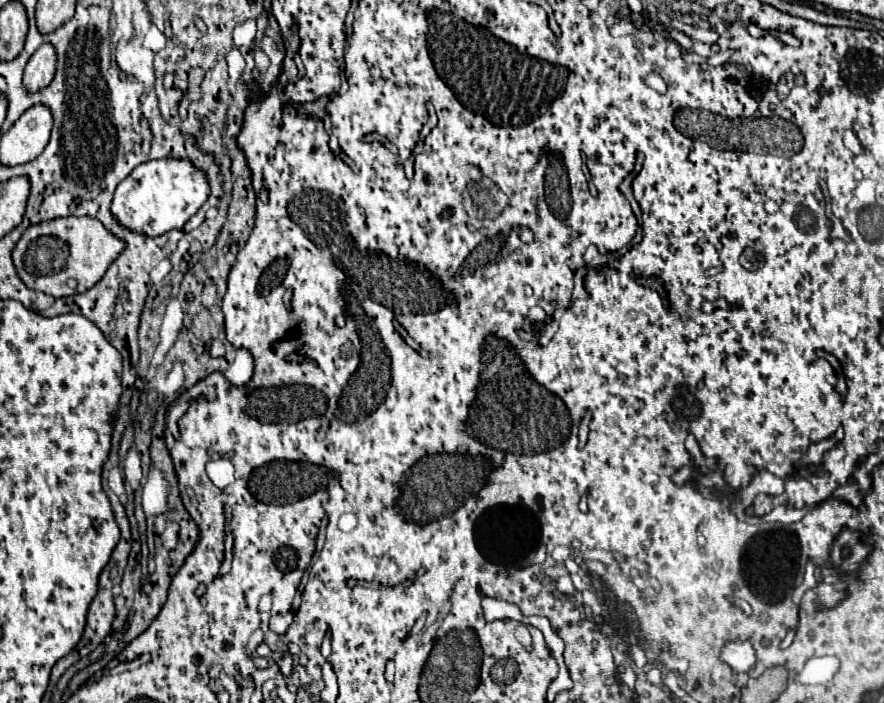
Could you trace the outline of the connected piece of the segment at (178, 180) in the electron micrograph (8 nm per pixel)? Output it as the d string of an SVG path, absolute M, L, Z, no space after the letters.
M152 159L140 163L118 187L112 201L114 217L128 229L148 237L162 235L170 229L182 227L208 199L210 185L206 173L190 159Z

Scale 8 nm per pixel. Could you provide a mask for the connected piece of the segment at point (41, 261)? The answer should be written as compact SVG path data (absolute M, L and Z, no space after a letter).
M62 217L30 225L14 247L12 257L20 279L30 289L52 297L68 297L92 289L124 247L126 243L112 235L98 219Z

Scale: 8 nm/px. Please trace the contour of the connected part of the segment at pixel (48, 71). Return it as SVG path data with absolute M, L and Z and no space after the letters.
M42 43L24 69L24 87L34 93L50 85L56 71L56 51L52 43Z

